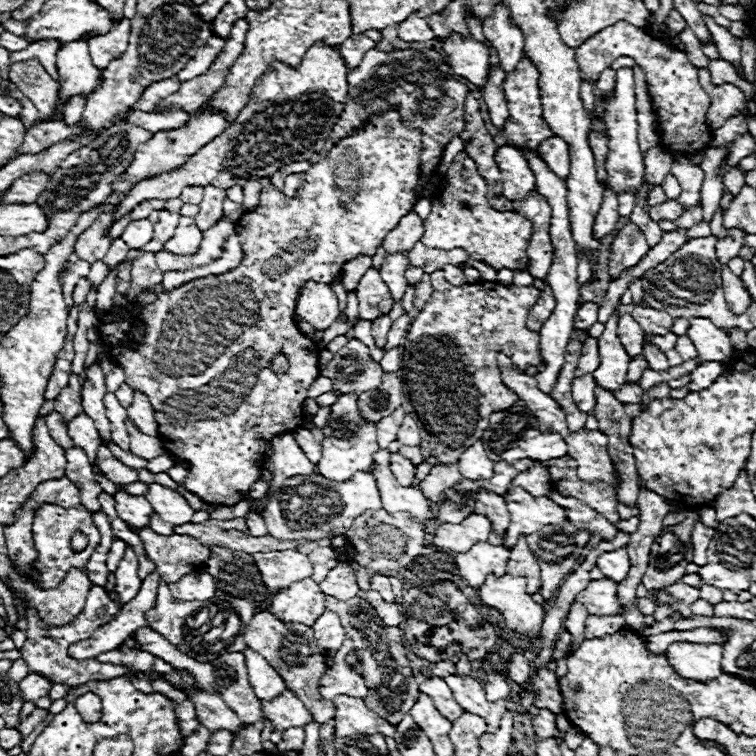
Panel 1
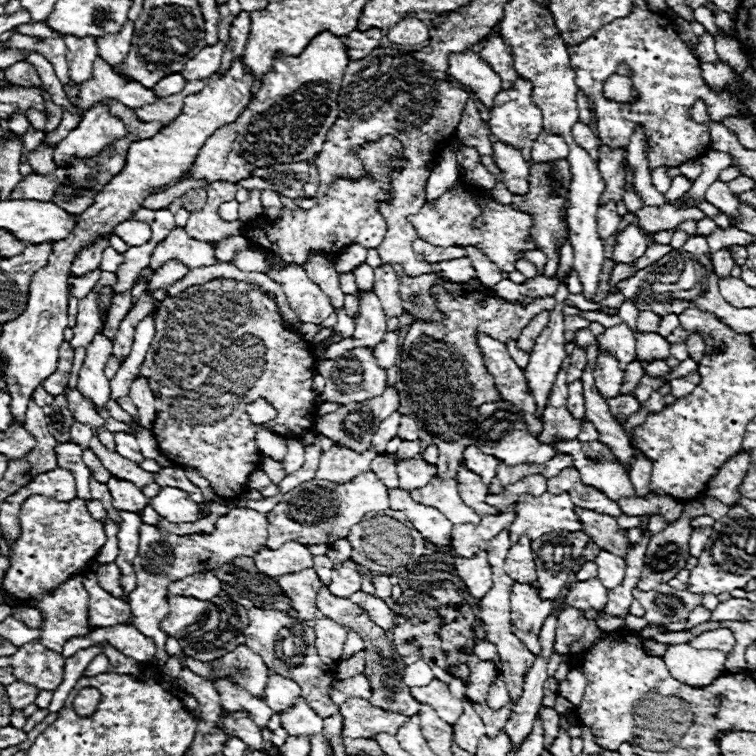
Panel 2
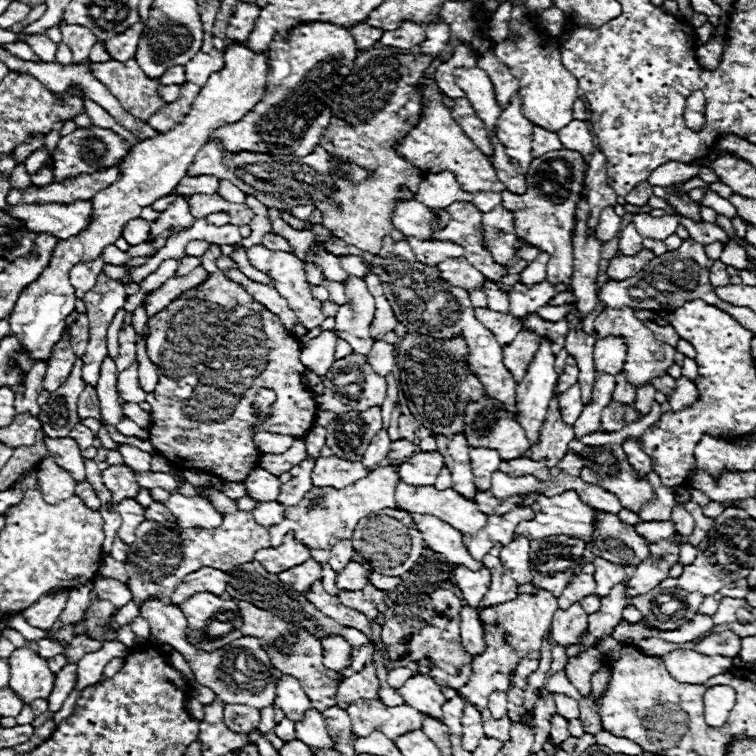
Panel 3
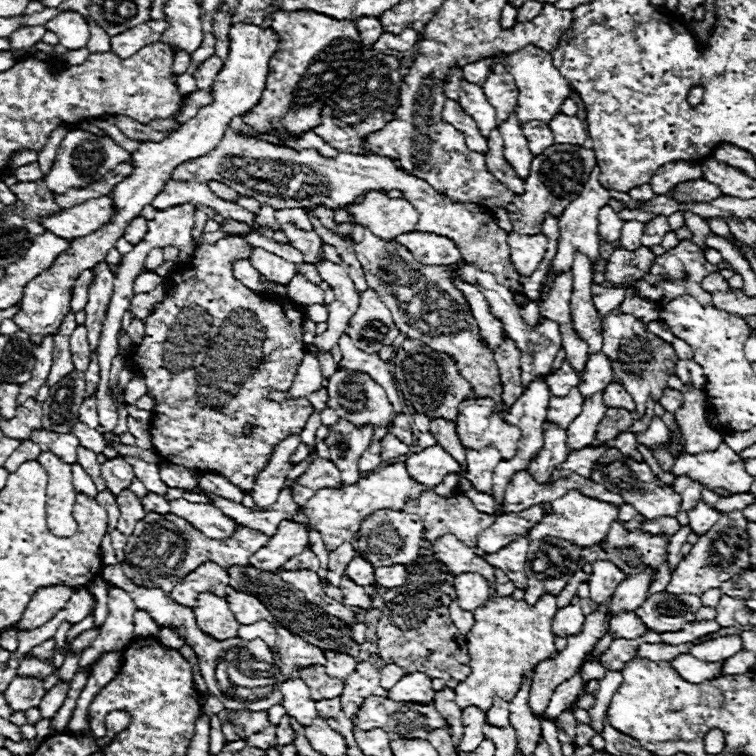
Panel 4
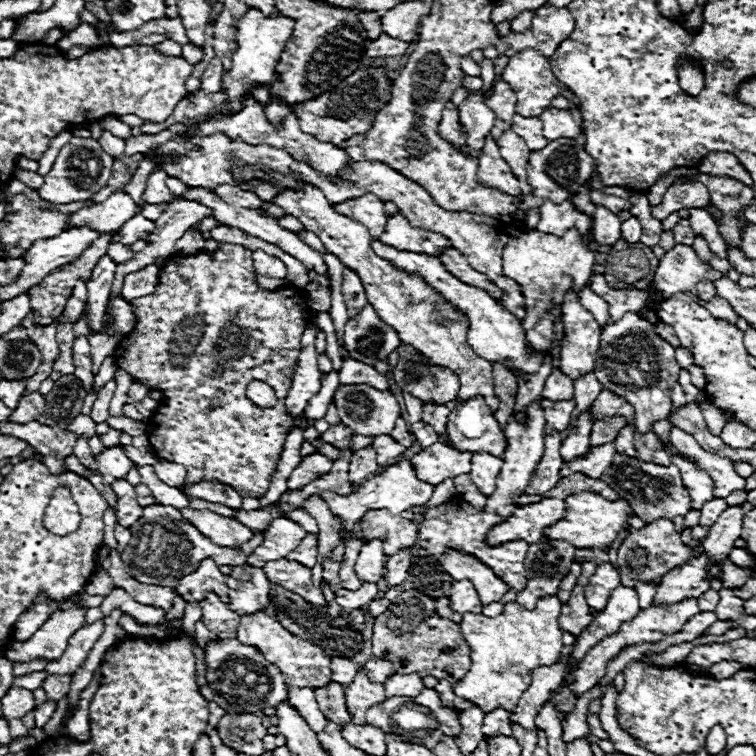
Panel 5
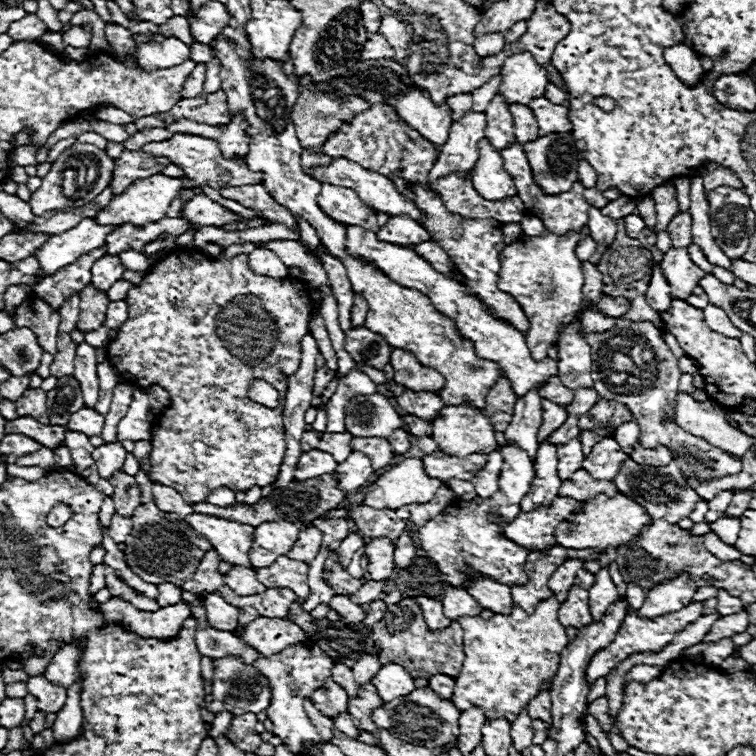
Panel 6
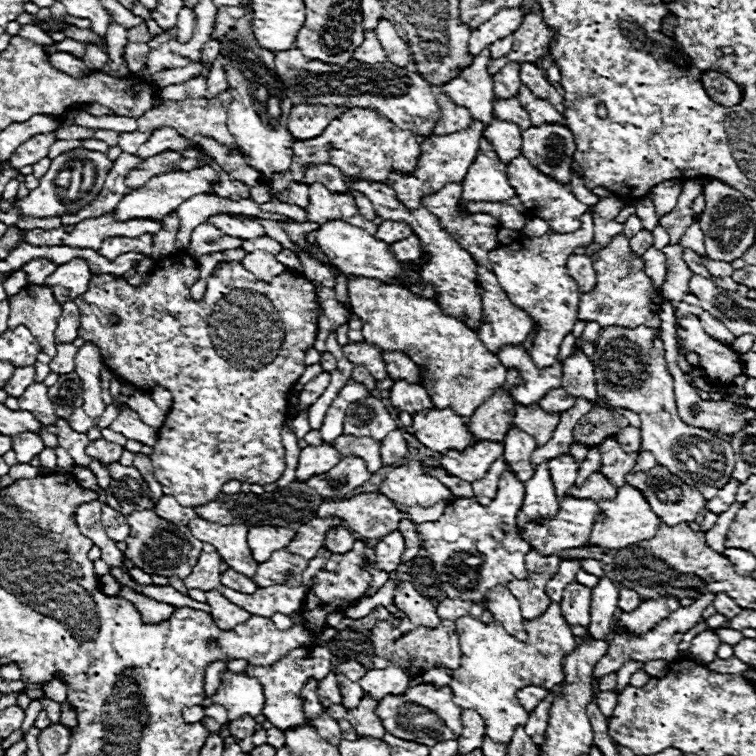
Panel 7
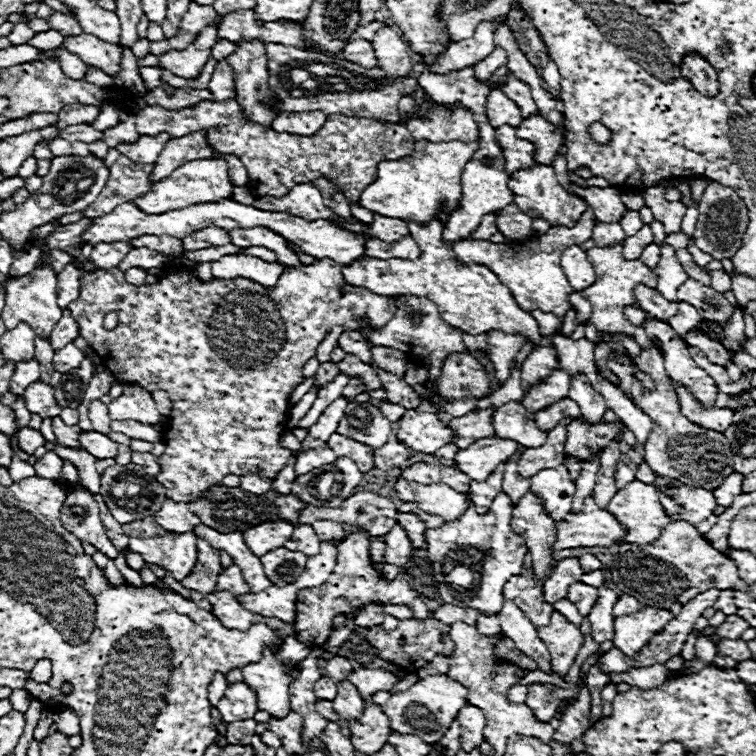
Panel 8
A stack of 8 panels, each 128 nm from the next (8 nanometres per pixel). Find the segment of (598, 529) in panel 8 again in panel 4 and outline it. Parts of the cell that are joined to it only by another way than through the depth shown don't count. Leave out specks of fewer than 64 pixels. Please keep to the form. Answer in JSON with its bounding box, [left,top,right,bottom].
[474,504,546,556]

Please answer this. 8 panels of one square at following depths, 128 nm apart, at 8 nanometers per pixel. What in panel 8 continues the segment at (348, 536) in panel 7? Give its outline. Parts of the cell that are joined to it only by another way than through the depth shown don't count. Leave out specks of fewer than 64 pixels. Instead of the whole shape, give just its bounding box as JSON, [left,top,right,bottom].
[312,520,346,540]

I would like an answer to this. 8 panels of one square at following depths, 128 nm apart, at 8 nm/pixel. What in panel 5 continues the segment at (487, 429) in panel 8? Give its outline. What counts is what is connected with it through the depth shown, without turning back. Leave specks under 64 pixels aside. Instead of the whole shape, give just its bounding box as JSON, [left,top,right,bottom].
[494,362,518,426]

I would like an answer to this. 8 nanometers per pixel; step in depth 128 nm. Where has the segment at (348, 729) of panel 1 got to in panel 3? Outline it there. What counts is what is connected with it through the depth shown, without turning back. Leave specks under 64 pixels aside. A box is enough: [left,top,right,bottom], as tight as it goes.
[348,700,426,740]

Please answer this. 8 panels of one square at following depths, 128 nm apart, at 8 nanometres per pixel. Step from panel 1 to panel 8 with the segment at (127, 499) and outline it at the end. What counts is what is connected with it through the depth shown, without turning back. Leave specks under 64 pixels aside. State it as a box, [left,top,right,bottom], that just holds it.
[78,430,118,458]

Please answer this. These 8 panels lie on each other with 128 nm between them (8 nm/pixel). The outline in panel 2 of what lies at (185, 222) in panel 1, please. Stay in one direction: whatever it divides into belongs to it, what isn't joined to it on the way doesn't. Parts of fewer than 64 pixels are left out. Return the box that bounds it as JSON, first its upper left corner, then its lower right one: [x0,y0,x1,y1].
[150,228,218,272]

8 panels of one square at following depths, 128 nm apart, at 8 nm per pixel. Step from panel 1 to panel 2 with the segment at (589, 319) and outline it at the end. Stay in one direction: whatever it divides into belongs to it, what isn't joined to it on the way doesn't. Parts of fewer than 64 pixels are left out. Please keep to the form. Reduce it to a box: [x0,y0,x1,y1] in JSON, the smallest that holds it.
[566,316,590,342]

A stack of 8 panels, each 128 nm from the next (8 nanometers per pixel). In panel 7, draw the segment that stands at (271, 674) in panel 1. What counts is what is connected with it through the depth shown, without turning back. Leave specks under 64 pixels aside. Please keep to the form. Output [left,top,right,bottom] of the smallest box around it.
[312,712,342,746]

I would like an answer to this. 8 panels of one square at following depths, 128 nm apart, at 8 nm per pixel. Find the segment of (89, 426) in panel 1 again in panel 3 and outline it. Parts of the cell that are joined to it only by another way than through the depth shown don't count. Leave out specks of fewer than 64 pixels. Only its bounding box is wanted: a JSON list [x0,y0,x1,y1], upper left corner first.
[70,424,94,450]

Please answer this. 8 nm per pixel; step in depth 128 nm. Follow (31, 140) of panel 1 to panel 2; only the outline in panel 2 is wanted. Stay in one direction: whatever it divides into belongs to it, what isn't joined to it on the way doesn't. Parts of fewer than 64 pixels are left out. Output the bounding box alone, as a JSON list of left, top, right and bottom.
[30,144,56,176]

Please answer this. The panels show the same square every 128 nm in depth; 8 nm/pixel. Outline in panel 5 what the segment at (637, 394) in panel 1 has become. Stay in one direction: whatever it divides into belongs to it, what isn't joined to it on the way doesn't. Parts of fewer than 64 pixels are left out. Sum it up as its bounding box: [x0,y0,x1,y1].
[590,416,628,446]

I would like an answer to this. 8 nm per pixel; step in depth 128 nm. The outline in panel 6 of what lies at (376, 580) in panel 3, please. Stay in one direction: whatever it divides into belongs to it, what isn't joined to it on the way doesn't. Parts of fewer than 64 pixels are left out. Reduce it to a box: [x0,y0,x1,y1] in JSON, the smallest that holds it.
[394,530,416,568]

